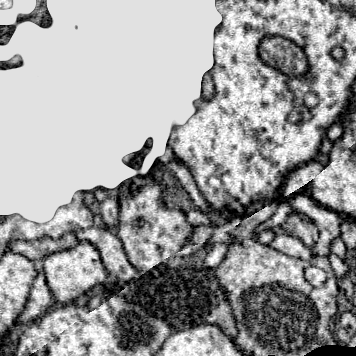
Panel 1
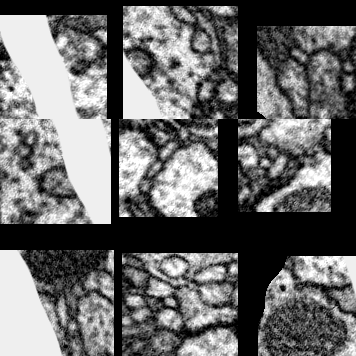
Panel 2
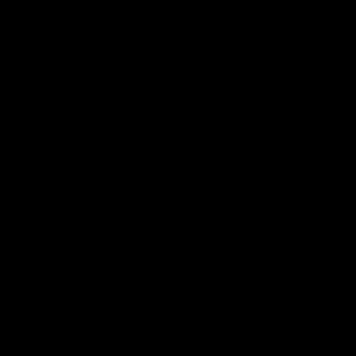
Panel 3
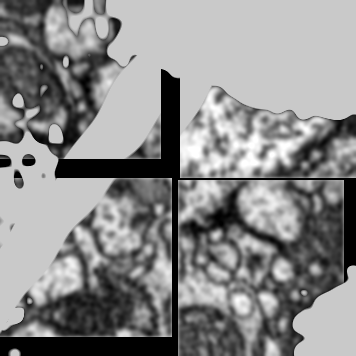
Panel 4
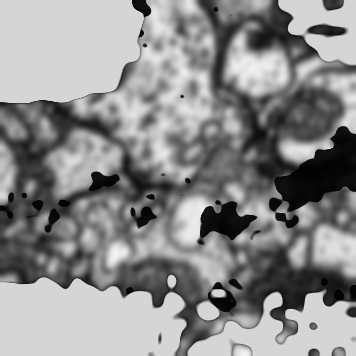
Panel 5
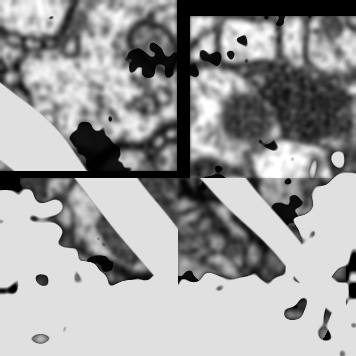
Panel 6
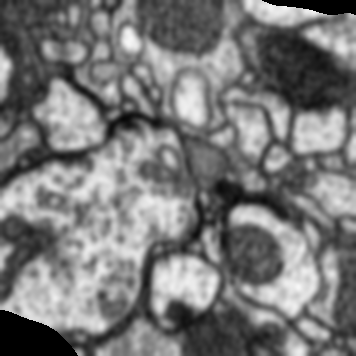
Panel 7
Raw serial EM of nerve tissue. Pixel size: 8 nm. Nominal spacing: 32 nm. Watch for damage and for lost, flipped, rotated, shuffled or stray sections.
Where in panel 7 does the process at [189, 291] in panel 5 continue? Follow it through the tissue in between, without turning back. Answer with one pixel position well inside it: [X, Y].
[189, 18]

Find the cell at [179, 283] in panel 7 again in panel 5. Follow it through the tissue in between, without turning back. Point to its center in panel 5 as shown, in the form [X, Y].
[255, 64]

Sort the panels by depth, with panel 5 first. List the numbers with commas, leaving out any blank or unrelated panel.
5, 7, 4, 2, 1, 6

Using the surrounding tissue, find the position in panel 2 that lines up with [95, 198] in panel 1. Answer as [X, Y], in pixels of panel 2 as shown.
[268, 158]

